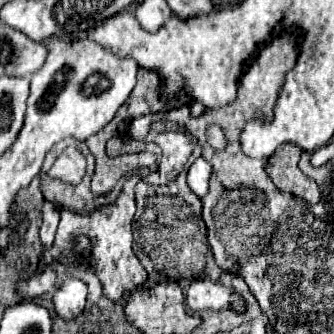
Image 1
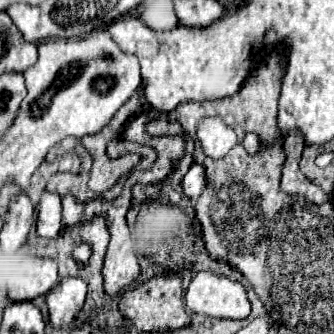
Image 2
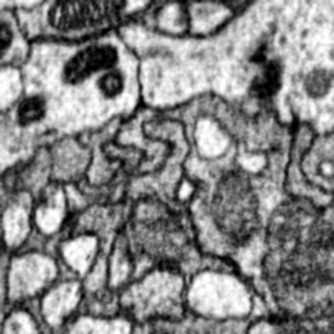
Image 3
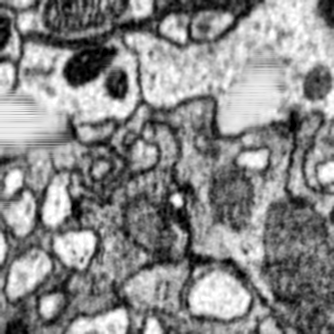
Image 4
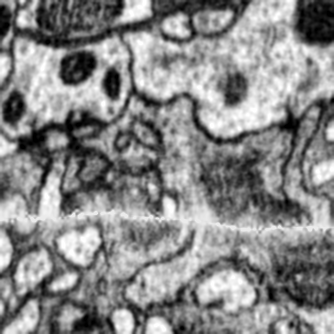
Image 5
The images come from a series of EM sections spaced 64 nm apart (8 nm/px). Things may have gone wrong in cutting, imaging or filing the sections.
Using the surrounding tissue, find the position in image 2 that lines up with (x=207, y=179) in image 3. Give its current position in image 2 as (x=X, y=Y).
(x=207, y=179)

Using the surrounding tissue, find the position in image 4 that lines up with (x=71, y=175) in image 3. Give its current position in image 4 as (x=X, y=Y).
(x=72, y=175)

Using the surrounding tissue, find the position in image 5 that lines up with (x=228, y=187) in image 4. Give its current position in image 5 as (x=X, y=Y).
(x=223, y=187)

